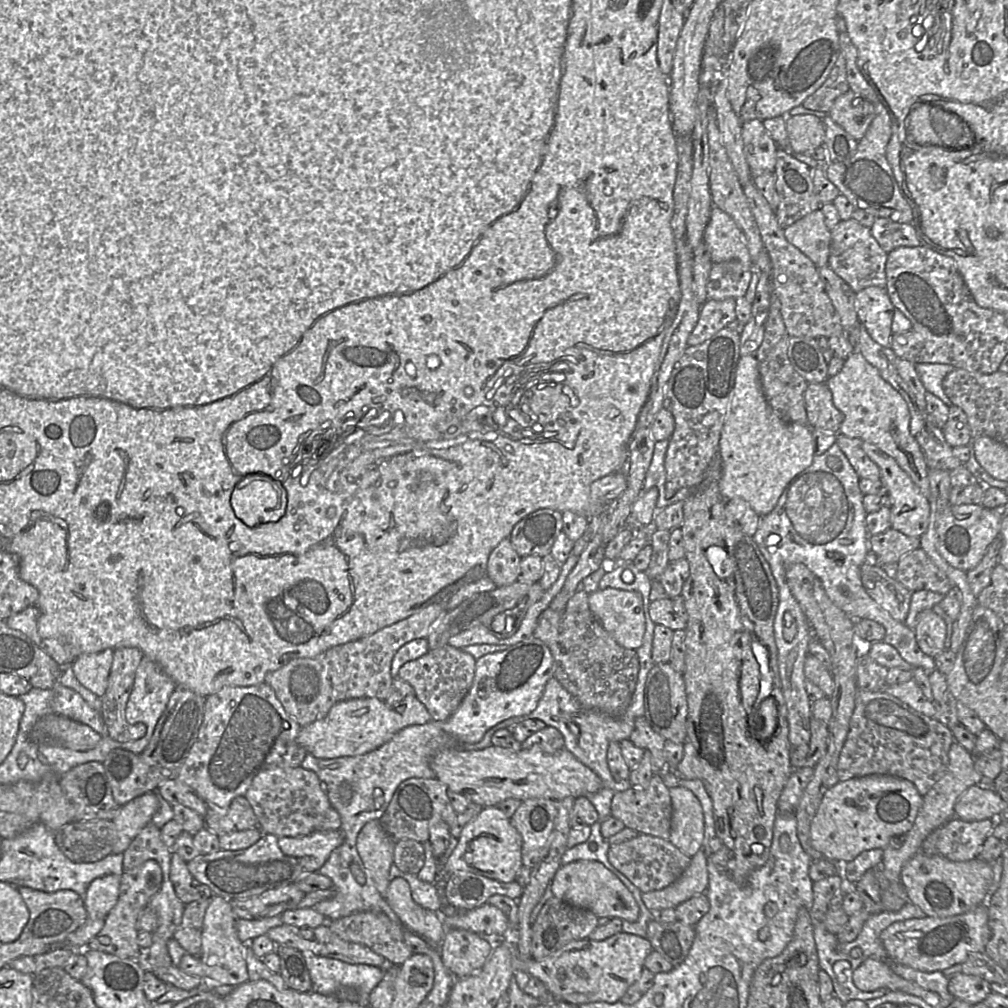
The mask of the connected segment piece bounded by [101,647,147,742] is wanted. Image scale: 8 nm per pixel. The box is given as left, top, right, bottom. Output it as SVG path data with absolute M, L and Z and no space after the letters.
M122 647L113 651L108 684L102 696L101 716L105 733L117 742L141 738L147 731L144 723L129 725L125 719L127 701L142 658L142 652L136 647Z

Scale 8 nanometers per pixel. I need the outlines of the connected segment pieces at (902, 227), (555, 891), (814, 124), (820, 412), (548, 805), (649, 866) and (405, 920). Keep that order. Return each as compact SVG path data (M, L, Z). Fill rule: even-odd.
M889 217L876 218L870 227L872 236L889 253L898 247L917 247L922 242L913 223L894 222Z
M580 860L561 865L549 885L553 897L574 907L589 910L599 919L621 918L628 922L638 919L639 906L625 884L601 862Z
M814 115L786 116L786 130L788 145L795 153L812 157L812 152L824 143L824 122Z
M826 382L809 383L804 393L808 426L838 433L842 412L834 405L832 392Z
M530 798L521 803L509 819L522 838L522 867L533 869L554 828L556 802L547 798Z
M647 834L611 845L608 850L610 864L642 893L660 890L677 880L688 867L691 858L681 852L668 839L662 839Z
M395 877L390 881L384 898L406 929L437 944L443 941L447 929L440 912L417 904L407 880Z

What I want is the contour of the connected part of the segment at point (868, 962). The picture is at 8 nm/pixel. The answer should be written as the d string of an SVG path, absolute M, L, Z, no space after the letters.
M867 958L853 974L855 987L863 992L872 992L881 988L887 988L890 992L904 992L918 997L925 996L925 990L918 985L896 974L892 964L885 959Z

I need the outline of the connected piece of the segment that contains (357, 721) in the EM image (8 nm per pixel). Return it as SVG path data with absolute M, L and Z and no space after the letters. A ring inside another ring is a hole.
M414 694L393 705L375 697L353 698L336 702L323 718L302 727L297 741L316 758L355 756L379 748L407 726L421 725L431 720L427 708Z

